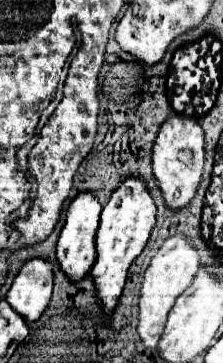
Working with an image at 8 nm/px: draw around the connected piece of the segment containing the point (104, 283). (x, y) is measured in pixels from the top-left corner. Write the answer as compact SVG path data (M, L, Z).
M135 177L125 179L121 187L113 191L109 203L103 207L101 225L97 229L97 263L91 269L91 277L99 297L97 303L107 317L119 303L131 263L141 255L151 237L151 229L155 227L155 211L155 203L147 191L145 181Z

